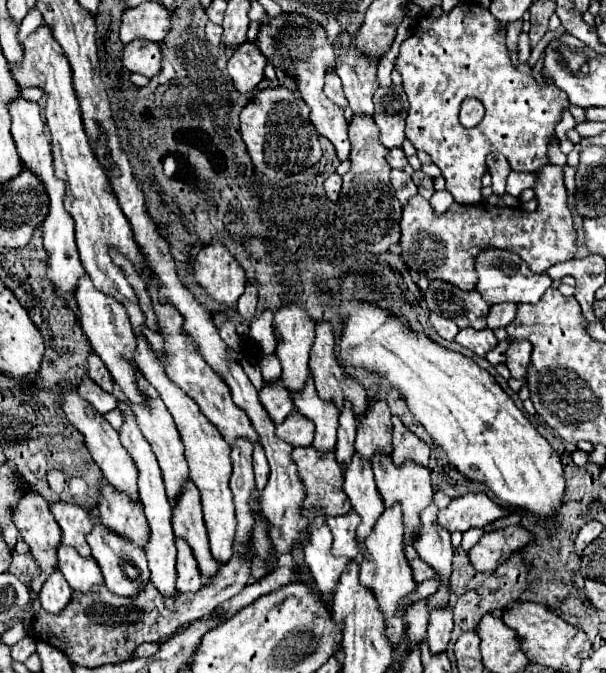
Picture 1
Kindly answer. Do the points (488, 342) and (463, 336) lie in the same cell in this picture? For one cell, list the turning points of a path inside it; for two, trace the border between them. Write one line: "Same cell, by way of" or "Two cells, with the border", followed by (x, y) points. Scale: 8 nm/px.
Same cell, by way of (476, 340)

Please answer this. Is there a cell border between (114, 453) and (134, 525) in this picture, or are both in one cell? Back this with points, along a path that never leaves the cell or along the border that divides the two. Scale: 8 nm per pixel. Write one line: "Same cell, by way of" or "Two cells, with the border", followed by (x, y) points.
Two cells, with the border (104, 482), (110, 483), (114, 488), (116, 488), (117, 491), (127, 494), (135, 503), (137, 503), (137, 505), (142, 506)

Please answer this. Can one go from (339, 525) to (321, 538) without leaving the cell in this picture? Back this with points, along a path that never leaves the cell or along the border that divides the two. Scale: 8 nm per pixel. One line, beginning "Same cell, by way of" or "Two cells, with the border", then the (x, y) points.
Two cells, with the border (325, 517), (325, 525), (328, 525), (328, 528), (330, 529), (330, 532), (333, 536), (333, 542), (331, 545), (332, 556), (346, 557), (353, 561)

